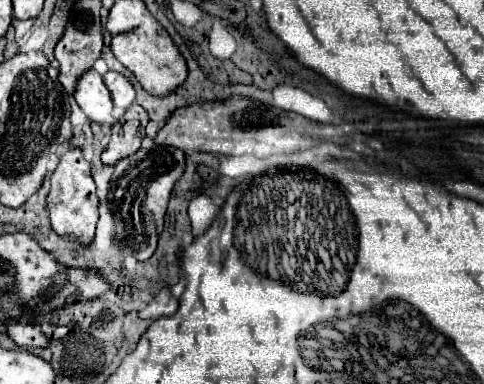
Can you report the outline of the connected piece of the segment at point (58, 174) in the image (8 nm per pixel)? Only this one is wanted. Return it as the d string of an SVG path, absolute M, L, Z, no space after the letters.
M70 148L62 158L58 168L52 172L52 190L48 194L48 210L52 230L62 238L74 238L82 246L94 240L94 228L98 222L98 196L96 186L90 176L90 164L82 158L82 150Z

